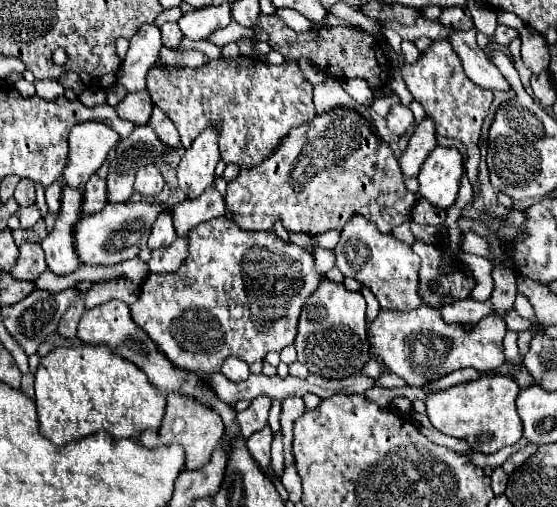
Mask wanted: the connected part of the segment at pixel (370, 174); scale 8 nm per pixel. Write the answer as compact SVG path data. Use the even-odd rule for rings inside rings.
M335 107L335 109L329 109L325 113L319 113L313 121L307 121L303 123L301 127L295 127L291 129L291 133L287 137L283 137L283 141L271 151L271 155L267 155L263 159L261 165L255 165L255 167L247 167L243 171L239 171L237 179L231 181L227 185L227 195L225 195L225 201L227 201L227 207L233 211L233 217L235 217L235 223L241 227L241 229L247 229L247 231L267 231L273 227L273 223L277 219L283 221L283 227L285 229L291 229L291 231L301 231L301 233L307 233L307 235L317 235L317 233L323 233L323 231L329 231L329 229L337 229L341 231L341 227L353 217L351 213L363 213L365 219L369 219L371 223L375 223L381 231L391 231L393 227L401 225L405 219L409 219L409 211L415 203L417 195L415 193L409 193L403 185L403 175L401 175L401 169L397 169L397 157L393 153L393 149L389 147L387 141L379 139L375 135L375 131L371 129L371 123L361 115L357 113L355 109L349 109L349 107Z

